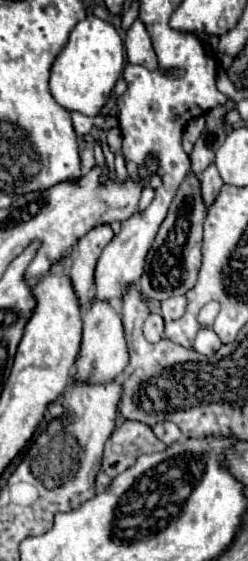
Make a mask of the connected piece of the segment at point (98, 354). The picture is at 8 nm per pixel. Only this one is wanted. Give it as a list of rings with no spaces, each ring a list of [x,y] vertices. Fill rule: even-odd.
[[[94,301],[88,311],[82,313],[84,331],[82,331],[82,343],[76,359],[76,383],[90,383],[90,385],[104,385],[112,383],[128,365],[128,349],[124,341],[124,327],[118,317],[118,313],[112,309],[108,301]]]

